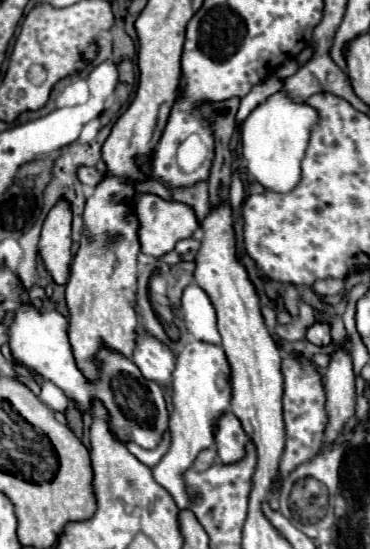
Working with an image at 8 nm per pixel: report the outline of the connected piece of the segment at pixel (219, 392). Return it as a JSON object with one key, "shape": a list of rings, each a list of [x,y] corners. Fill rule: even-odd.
{"shape":[[[191,341],[177,355],[177,367],[173,371],[173,413],[169,419],[171,447],[169,453],[153,469],[153,479],[169,491],[179,509],[191,509],[191,493],[185,483],[185,471],[193,467],[197,455],[215,445],[217,421],[231,409],[231,385],[229,367],[221,347],[209,347],[203,341]]]}

